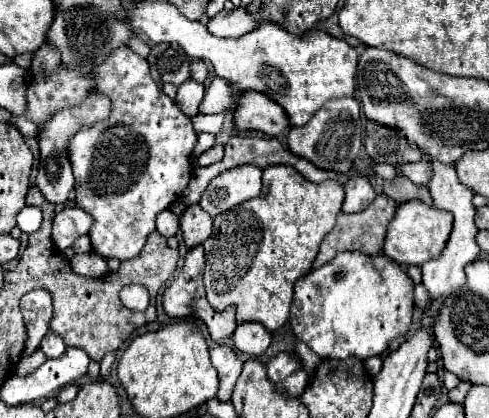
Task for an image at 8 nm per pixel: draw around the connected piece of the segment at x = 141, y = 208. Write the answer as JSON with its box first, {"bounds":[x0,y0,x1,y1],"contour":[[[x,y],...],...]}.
{"bounds":[27,47,197,259],"contour":[[[121,47],[117,51],[111,51],[109,59],[105,59],[103,65],[99,65],[93,73],[93,79],[79,75],[77,71],[67,71],[59,65],[57,73],[53,75],[35,75],[27,89],[27,105],[29,105],[29,119],[41,127],[57,109],[67,105],[77,105],[81,99],[85,99],[87,91],[97,87],[101,93],[105,93],[113,101],[113,109],[109,119],[99,121],[97,125],[89,129],[81,129],[69,145],[69,159],[73,165],[75,175],[75,191],[77,191],[77,207],[93,215],[93,231],[89,231],[93,251],[97,255],[103,255],[105,259],[117,257],[133,259],[139,255],[141,247],[147,241],[147,235],[155,229],[155,215],[175,203],[183,189],[187,187],[191,179],[191,151],[197,141],[197,133],[191,125],[191,119],[177,107],[175,101],[171,101],[161,87],[151,79],[149,63],[133,53],[129,47]]]}

